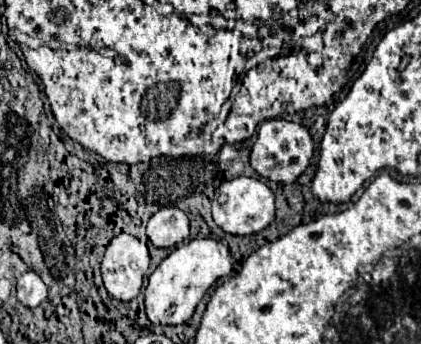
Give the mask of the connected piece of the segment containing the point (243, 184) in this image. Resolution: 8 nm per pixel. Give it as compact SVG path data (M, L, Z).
M236 177L232 181L226 181L220 185L220 193L226 195L226 201L220 205L220 209L212 211L214 221L220 229L232 235L252 235L262 231L266 225L274 221L274 193L270 187L254 177Z

